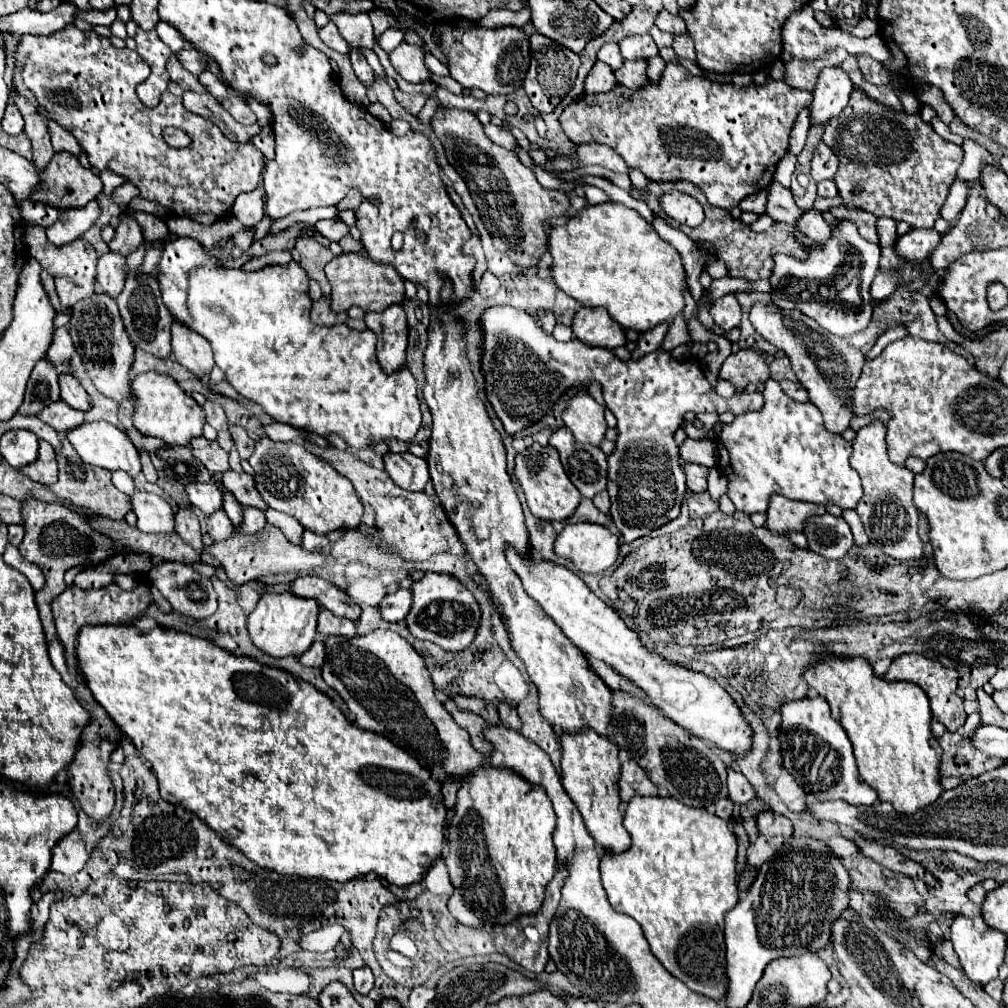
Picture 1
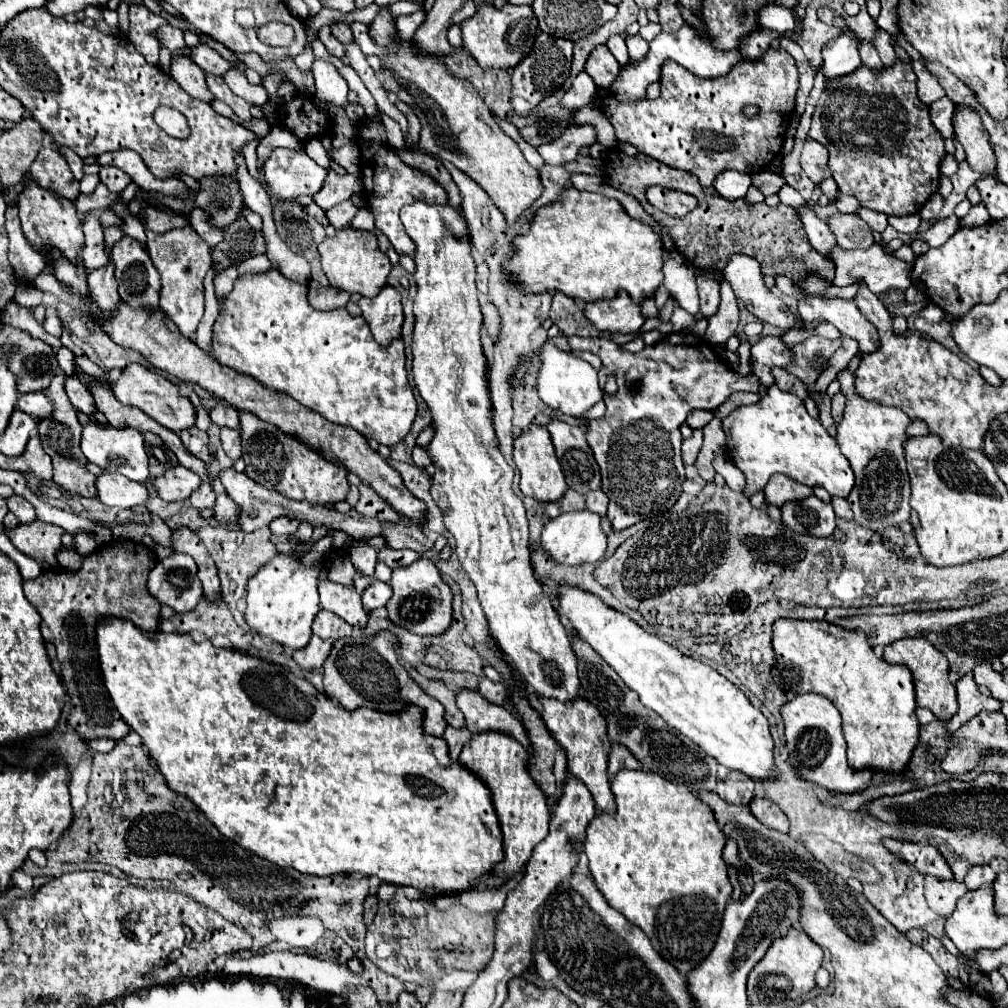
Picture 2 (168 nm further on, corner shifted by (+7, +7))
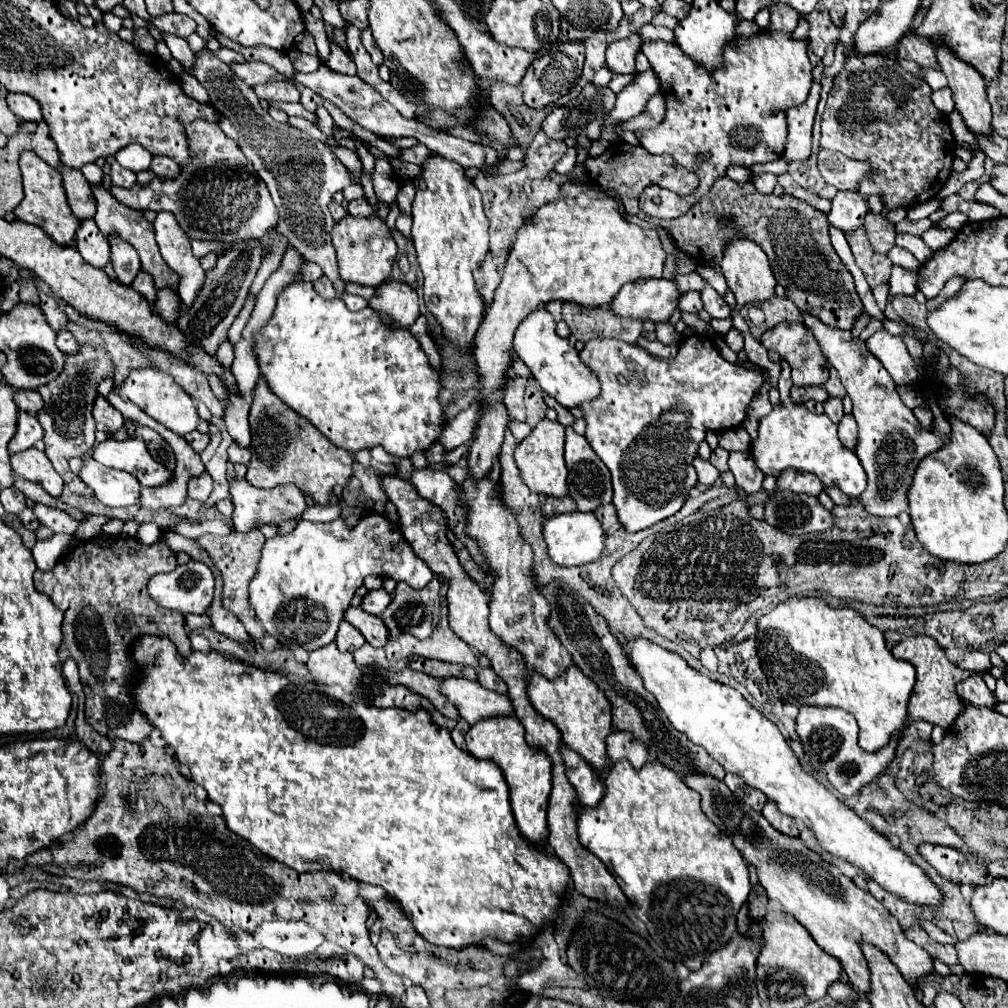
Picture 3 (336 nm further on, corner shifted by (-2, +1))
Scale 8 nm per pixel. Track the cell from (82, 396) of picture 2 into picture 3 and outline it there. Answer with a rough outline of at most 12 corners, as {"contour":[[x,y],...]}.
{"contour":[[97,397],[93,417],[97,429],[115,433],[121,413],[105,397]]}

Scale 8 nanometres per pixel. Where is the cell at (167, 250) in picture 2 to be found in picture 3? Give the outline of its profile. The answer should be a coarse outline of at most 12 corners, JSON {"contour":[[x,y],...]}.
{"contour":[[167,211],[155,235],[163,259],[181,275],[181,301],[191,305],[205,281],[189,237]]}

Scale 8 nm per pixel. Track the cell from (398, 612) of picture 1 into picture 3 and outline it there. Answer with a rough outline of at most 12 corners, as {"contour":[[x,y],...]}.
{"contour":[[385,589],[367,591],[361,609],[381,615],[391,595]]}

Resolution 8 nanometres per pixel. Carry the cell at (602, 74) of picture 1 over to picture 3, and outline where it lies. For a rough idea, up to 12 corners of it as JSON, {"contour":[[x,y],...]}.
{"contour":[[639,31],[607,47],[613,73],[635,73],[635,55],[643,39]]}

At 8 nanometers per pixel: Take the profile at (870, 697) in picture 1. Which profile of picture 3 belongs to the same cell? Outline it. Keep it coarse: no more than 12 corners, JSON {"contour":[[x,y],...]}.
{"contour":[[821,597],[757,621],[771,693],[839,707],[859,745],[903,731],[915,667]]}

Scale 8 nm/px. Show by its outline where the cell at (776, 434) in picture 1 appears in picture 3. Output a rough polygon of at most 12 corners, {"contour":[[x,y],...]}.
{"contour":[[779,362],[783,407],[759,421],[757,467],[775,477],[809,471],[847,497],[867,475],[837,425],[791,401]]}

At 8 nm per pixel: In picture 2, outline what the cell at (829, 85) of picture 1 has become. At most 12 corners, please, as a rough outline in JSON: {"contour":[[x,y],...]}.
{"contour":[[842,35],[822,49],[824,81],[860,67],[856,39]]}

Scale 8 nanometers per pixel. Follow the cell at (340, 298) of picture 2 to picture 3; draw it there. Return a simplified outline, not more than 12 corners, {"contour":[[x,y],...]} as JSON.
{"contour":[[325,275],[313,281],[313,287],[321,297],[337,295],[333,283]]}

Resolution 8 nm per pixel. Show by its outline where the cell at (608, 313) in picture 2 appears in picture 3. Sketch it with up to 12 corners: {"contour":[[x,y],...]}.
{"contour":[[673,279],[623,285],[611,309],[667,321],[679,303]]}

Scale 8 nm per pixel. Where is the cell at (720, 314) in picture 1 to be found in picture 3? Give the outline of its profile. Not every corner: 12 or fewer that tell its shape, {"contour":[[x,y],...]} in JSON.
{"contour":[[707,285],[701,291],[711,317],[731,317],[731,307]]}

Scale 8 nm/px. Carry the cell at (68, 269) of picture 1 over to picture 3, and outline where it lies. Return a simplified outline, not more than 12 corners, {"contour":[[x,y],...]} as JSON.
{"contour":[[23,151],[23,223],[55,243],[73,245],[71,213],[61,175],[35,151]]}

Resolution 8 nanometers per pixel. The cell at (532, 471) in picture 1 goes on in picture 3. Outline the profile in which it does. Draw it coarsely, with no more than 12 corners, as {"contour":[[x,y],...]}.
{"contour":[[541,419],[513,459],[539,495],[567,495],[565,427]]}

